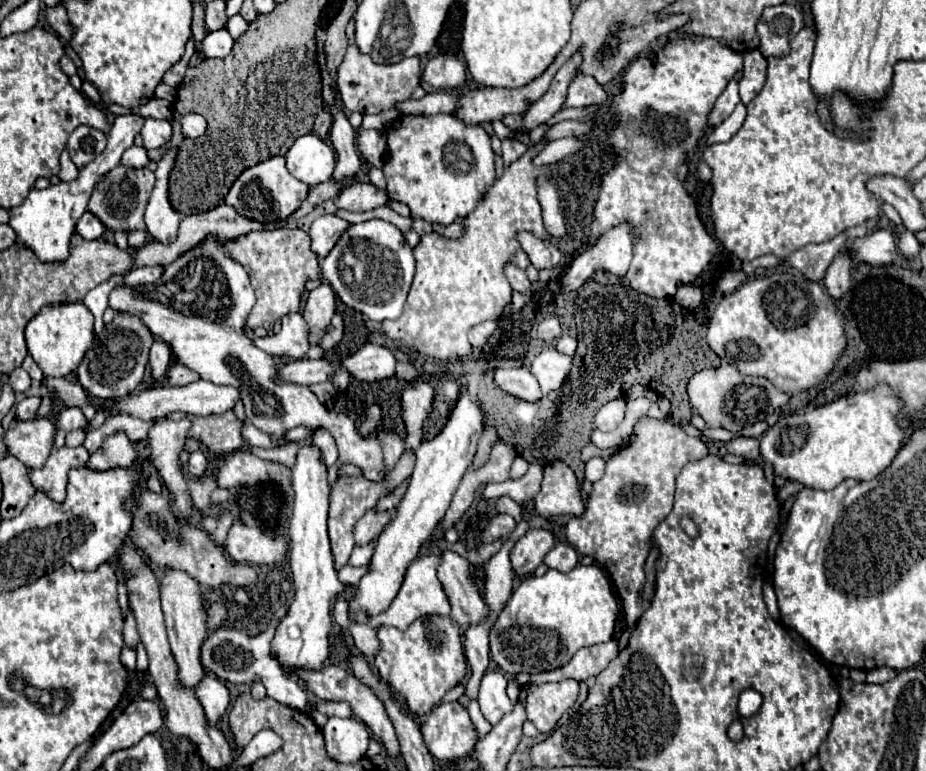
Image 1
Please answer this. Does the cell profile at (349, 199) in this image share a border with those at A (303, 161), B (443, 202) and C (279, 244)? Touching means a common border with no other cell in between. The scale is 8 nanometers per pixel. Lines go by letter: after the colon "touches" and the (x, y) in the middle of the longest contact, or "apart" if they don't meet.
A: apart
B: touches (387, 194)
C: apart

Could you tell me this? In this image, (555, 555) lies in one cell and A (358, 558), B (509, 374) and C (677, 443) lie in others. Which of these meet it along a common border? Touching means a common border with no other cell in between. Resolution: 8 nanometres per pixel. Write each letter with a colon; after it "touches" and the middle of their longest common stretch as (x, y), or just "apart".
A: apart
B: apart
C: touches (574, 547)

